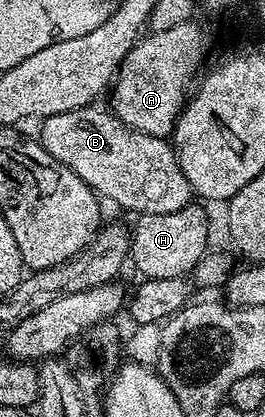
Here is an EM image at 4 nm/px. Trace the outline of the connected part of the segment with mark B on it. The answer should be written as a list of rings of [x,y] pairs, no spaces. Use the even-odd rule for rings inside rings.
[[[98,103],[85,105],[76,111],[64,111],[64,115],[41,118],[42,149],[48,151],[48,155],[56,159],[63,170],[76,174],[99,198],[111,197],[120,208],[135,209],[135,214],[168,215],[191,204],[192,190],[173,144],[165,137],[153,137],[128,127],[109,108],[101,109],[100,106]]]

